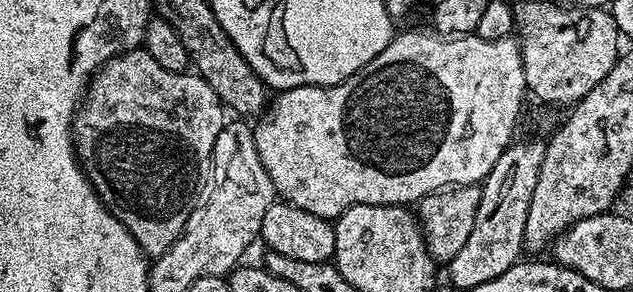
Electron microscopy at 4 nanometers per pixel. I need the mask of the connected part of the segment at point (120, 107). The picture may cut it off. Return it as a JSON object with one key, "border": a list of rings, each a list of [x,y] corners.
{"border":[[[144,48],[120,53],[93,74],[73,118],[73,148],[98,199],[131,231],[146,258],[163,256],[181,238],[187,219],[210,184],[215,139],[219,139],[219,131],[226,123],[225,106],[201,76],[193,71],[167,71]]]}

